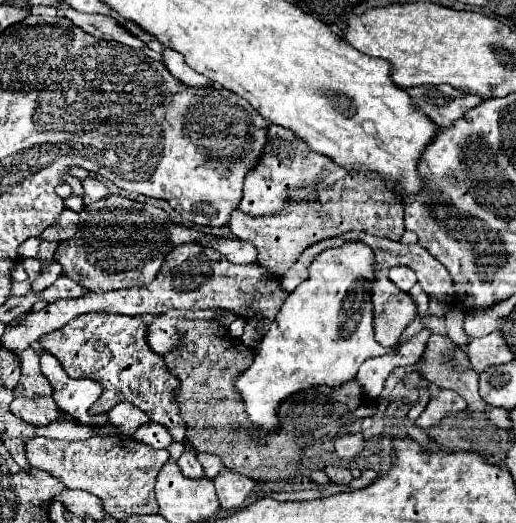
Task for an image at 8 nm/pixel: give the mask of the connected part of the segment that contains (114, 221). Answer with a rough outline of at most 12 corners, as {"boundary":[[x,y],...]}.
{"boundary":[[107,195],[85,205],[53,259],[105,293],[149,285],[193,241],[233,263],[241,239],[175,225],[163,209]]}

